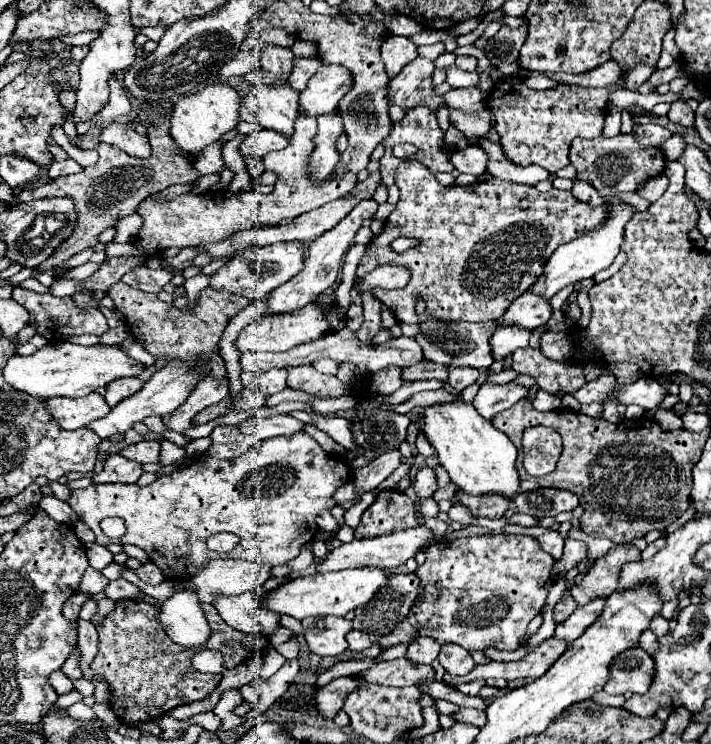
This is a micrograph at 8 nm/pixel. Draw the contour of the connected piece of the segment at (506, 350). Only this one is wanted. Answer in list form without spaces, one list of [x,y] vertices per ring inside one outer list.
[[[502,326],[500,330],[496,330],[494,336],[490,338],[490,346],[492,346],[494,360],[496,362],[498,360],[504,360],[516,348],[528,346],[528,336],[530,336],[530,330],[516,328],[516,326]]]

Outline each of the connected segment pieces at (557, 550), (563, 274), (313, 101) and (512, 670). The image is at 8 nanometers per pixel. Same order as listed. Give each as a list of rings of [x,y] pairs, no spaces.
[[[546,530],[542,536],[536,538],[538,544],[542,546],[542,550],[546,550],[548,554],[556,556],[556,560],[562,556],[562,548],[564,548],[564,538],[558,530]]]
[[[608,198],[606,202],[612,208],[612,220],[608,220],[608,224],[602,224],[600,228],[596,228],[596,230],[592,230],[592,232],[588,232],[588,234],[584,234],[584,236],[580,236],[580,238],[576,238],[576,240],[572,240],[568,244],[562,244],[548,258],[542,276],[532,284],[532,288],[528,288],[530,294],[536,294],[536,296],[542,296],[542,298],[550,300],[562,288],[574,286],[584,278],[594,278],[596,272],[608,268],[614,262],[614,258],[620,252],[620,244],[622,244],[622,236],[624,236],[624,224],[632,218],[636,208],[628,206],[626,202],[622,202],[618,198]]]
[[[322,64],[308,80],[306,90],[300,92],[300,114],[320,116],[334,112],[348,88],[352,88],[352,78],[344,66]]]
[[[544,640],[532,654],[528,654],[526,658],[518,660],[518,662],[488,662],[488,664],[478,664],[474,666],[468,674],[464,676],[452,676],[452,674],[444,674],[444,682],[452,688],[464,684],[464,682],[472,682],[478,678],[504,678],[504,680],[516,680],[516,678],[540,678],[546,674],[546,670],[562,656],[562,652],[566,650],[566,642],[564,640]]]

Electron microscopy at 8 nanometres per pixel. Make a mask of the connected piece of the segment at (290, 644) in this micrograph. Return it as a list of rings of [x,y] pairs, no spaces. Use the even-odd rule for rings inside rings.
[[[294,634],[288,642],[284,642],[282,646],[278,646],[276,650],[278,650],[286,660],[292,660],[292,658],[298,656],[298,646],[300,646],[300,644],[298,644],[298,636]]]

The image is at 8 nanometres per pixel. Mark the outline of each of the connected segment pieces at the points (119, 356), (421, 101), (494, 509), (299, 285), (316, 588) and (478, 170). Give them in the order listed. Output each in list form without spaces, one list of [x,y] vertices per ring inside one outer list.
[[[50,342],[36,350],[32,356],[10,356],[4,366],[4,380],[18,392],[26,392],[34,398],[78,398],[94,392],[98,386],[106,386],[110,380],[124,376],[138,376],[142,366],[128,358],[120,346],[76,346],[70,342]]]
[[[414,58],[408,62],[398,76],[390,80],[388,86],[388,100],[390,104],[398,104],[404,110],[414,106],[428,106],[436,112],[436,108],[444,102],[432,92],[432,72],[434,62],[428,58]]]
[[[458,490],[456,498],[468,506],[472,510],[474,516],[484,516],[484,518],[502,518],[502,514],[506,512],[508,500],[504,500],[504,496],[464,496],[464,492]]]
[[[374,198],[370,200],[362,200],[344,220],[340,220],[340,224],[336,224],[336,228],[328,230],[326,234],[318,236],[314,242],[310,242],[308,246],[308,256],[304,258],[304,268],[292,278],[288,280],[286,284],[282,284],[280,288],[276,288],[274,292],[268,294],[268,314],[274,314],[274,312],[292,312],[292,310],[298,310],[306,304],[310,304],[320,292],[324,292],[326,288],[334,286],[336,282],[336,276],[338,276],[338,270],[344,262],[344,256],[348,252],[348,248],[352,246],[352,240],[356,236],[356,232],[360,230],[362,222],[366,218],[372,218],[378,210],[378,202]]]
[[[356,568],[344,572],[328,572],[328,574],[302,574],[284,582],[278,590],[264,594],[264,608],[274,610],[278,614],[290,614],[298,620],[308,616],[344,616],[348,610],[356,610],[358,606],[368,604],[376,592],[390,582],[390,572],[382,568]]]
[[[468,146],[468,148],[452,154],[452,164],[458,172],[480,176],[480,174],[488,172],[488,168],[486,168],[488,166],[488,154],[480,146]]]

